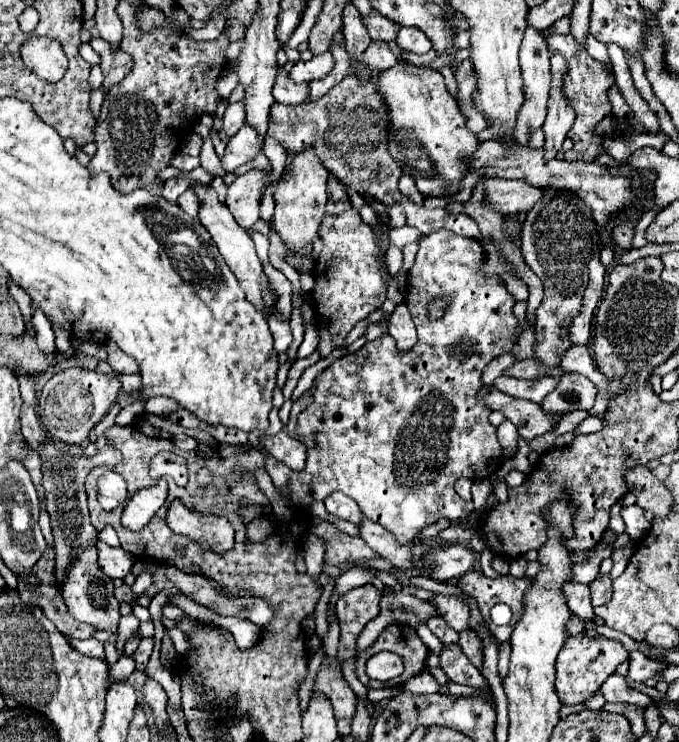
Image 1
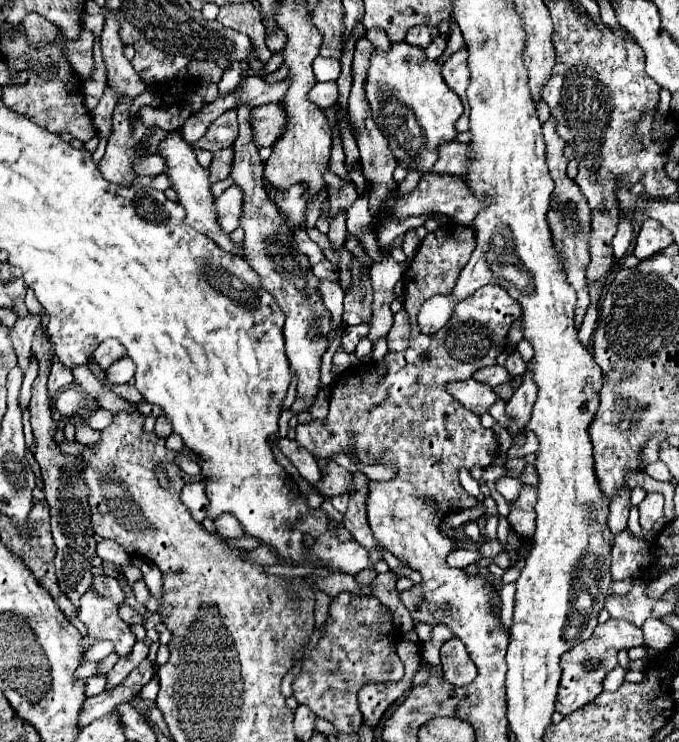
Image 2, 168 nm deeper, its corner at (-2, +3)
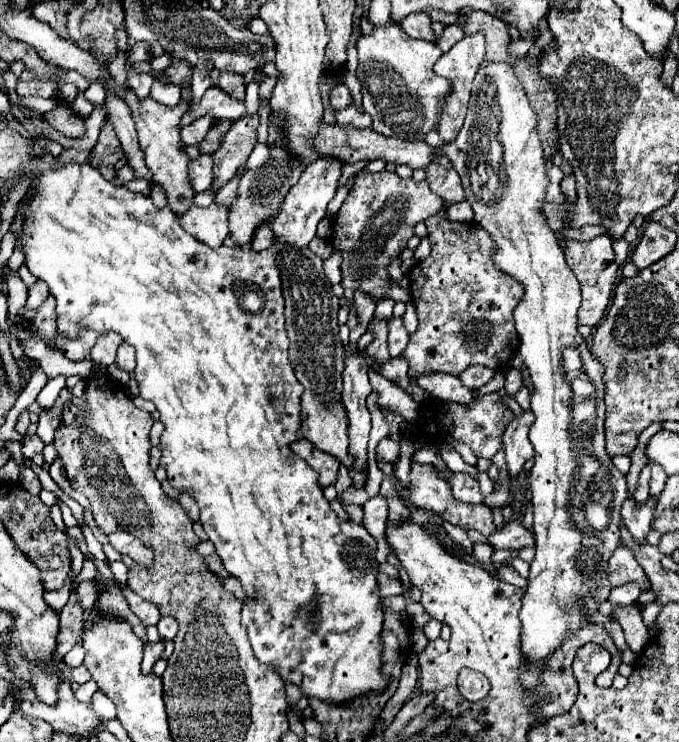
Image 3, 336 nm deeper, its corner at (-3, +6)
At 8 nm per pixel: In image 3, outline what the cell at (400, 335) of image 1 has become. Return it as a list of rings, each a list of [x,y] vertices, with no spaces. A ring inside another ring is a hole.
[[[392,318],[390,324],[388,324],[388,346],[390,346],[390,356],[396,358],[402,354],[402,350],[406,348],[408,344],[408,330],[404,328],[404,322],[402,318]]]

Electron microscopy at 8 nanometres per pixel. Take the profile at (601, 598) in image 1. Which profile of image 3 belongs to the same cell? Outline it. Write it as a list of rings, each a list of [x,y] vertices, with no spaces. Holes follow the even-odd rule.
[[[650,496],[646,504],[638,504],[634,498],[626,498],[622,504],[622,524],[628,528],[638,546],[646,544],[646,536],[652,524],[652,504],[656,496]]]

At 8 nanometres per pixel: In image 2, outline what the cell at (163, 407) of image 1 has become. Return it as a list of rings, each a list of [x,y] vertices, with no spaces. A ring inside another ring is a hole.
[[[109,385],[109,389],[111,389],[113,393],[117,393],[119,397],[123,397],[125,401],[133,403],[133,405],[137,405],[137,403],[141,403],[141,401],[143,401],[143,397],[135,391],[135,387],[133,387],[133,385]]]

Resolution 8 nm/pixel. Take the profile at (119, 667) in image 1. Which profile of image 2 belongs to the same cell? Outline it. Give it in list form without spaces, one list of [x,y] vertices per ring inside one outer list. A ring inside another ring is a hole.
[[[105,675],[101,677],[89,677],[85,679],[85,697],[93,697],[93,695],[99,695],[105,687]]]

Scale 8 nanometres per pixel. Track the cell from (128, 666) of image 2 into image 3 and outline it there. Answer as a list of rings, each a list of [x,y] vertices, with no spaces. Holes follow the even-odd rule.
[[[96,692],[92,696],[92,708],[94,712],[100,716],[102,722],[108,722],[112,718],[116,718],[116,706],[112,704],[112,700],[108,700],[108,696],[104,696],[104,692]]]

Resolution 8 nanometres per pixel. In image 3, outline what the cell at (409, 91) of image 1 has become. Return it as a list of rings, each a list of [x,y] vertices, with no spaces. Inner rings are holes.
[[[388,22],[384,28],[374,28],[372,36],[362,36],[356,48],[358,48],[356,76],[362,84],[362,106],[372,116],[372,130],[402,140],[424,140],[424,136],[430,130],[436,130],[440,108],[444,106],[444,100],[448,100],[448,96],[452,94],[452,84],[446,78],[436,76],[432,70],[436,60],[442,56],[440,48],[434,42],[410,38],[408,34],[404,34],[400,26],[392,22]]]

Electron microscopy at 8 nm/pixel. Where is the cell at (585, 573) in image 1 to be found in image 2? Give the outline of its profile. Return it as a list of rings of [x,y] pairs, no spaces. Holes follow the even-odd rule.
[[[621,487],[619,491],[615,491],[613,501],[611,501],[609,527],[611,527],[613,535],[617,535],[619,531],[623,531],[627,527],[629,507],[631,507],[631,489],[629,487]]]

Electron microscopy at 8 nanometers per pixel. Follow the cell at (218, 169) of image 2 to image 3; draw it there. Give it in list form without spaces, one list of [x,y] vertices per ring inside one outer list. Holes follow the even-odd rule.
[[[202,154],[198,160],[190,160],[190,180],[196,192],[204,192],[212,186],[214,172],[212,172],[214,160],[212,154]]]

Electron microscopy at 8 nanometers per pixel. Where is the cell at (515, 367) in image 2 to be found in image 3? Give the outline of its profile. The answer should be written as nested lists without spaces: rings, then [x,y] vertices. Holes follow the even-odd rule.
[[[510,368],[510,370],[506,372],[506,384],[504,384],[506,392],[508,392],[510,396],[514,396],[514,394],[518,392],[520,386],[522,386],[522,374],[520,374],[520,368]]]

